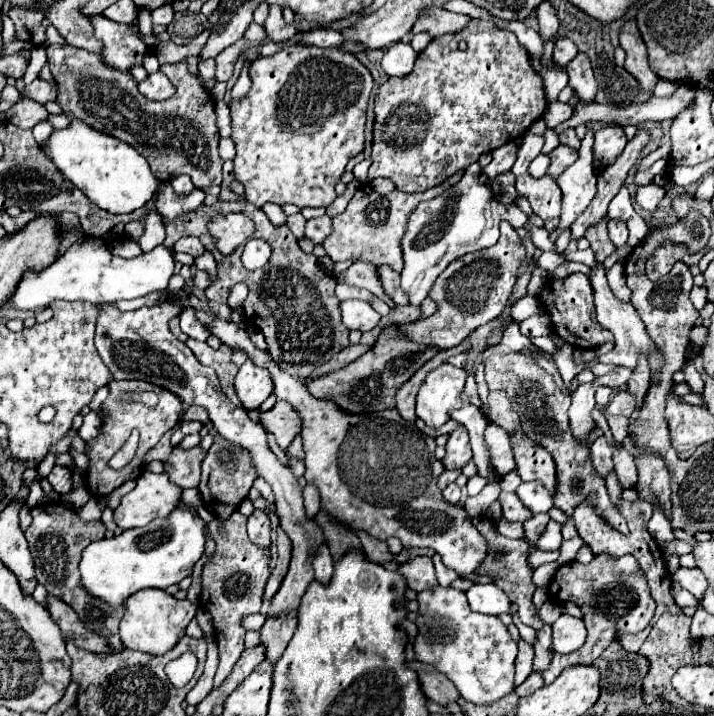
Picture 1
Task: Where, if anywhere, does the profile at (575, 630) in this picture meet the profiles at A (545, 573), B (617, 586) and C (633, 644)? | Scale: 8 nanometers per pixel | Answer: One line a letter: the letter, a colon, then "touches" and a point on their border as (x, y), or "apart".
A: apart
B: touches (581, 646)
C: apart

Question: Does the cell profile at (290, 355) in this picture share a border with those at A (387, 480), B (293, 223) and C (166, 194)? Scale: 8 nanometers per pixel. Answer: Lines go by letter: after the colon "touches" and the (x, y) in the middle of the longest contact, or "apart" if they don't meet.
A: touches (281, 368)
B: touches (292, 232)
C: touches (182, 214)

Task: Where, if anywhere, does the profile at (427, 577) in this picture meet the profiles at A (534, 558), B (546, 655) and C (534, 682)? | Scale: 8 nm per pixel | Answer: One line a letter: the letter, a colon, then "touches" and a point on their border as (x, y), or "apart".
A: apart
B: apart
C: apart

